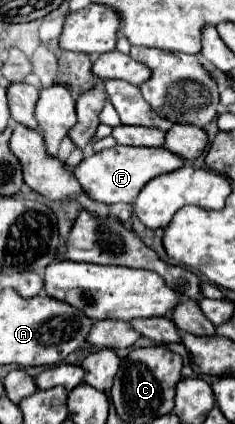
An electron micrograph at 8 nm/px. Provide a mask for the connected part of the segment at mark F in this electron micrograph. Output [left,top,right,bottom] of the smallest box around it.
[74,145,186,203]

